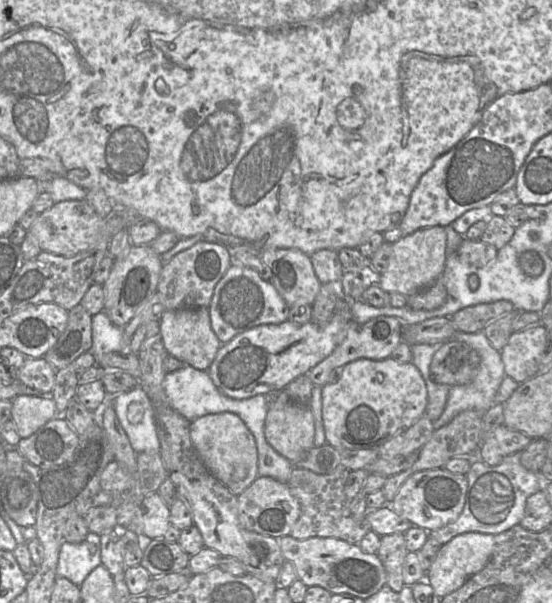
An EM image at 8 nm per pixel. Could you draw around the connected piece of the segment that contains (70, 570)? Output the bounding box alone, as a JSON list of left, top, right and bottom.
[56,532,101,587]

